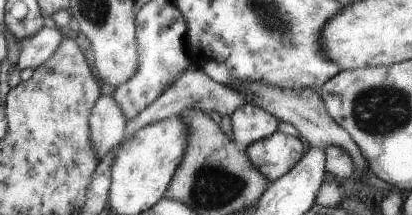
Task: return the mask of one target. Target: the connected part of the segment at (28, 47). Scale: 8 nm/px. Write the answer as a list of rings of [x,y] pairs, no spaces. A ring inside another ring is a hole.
[[[44,26],[32,36],[18,39],[16,68],[20,70],[31,68],[34,70],[42,65],[52,55],[62,39],[59,29]]]

